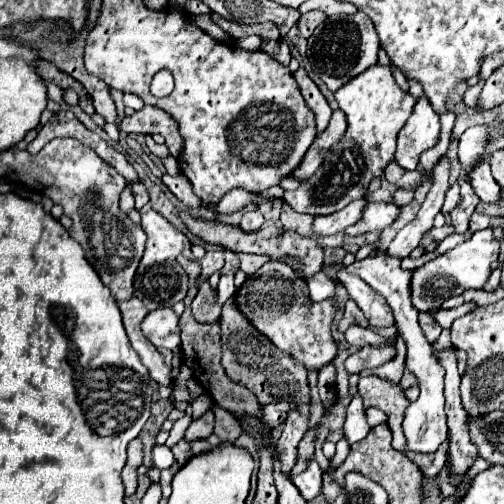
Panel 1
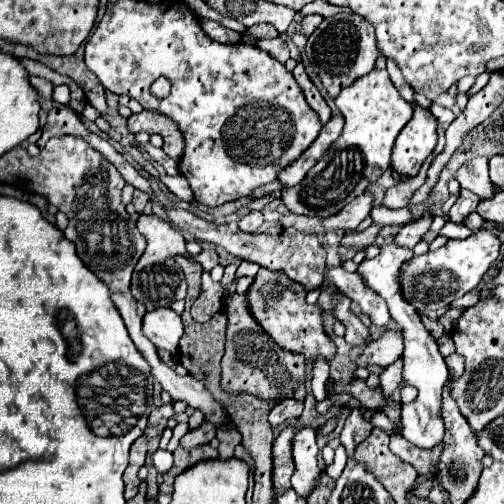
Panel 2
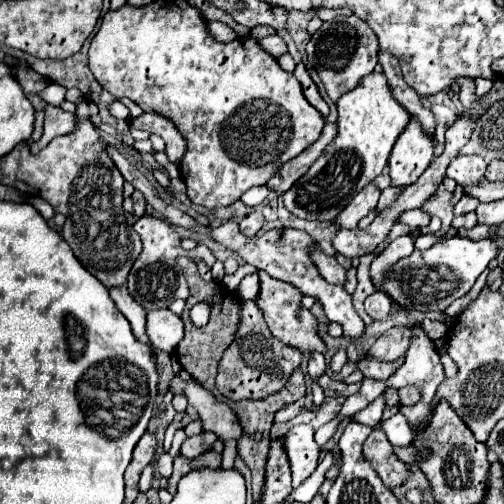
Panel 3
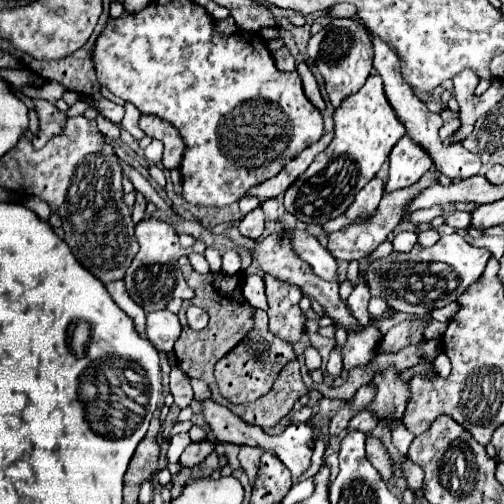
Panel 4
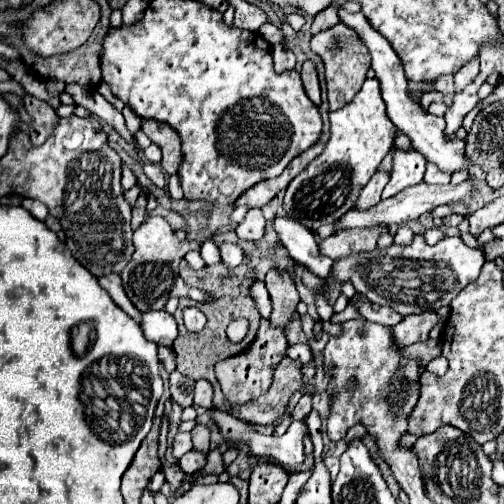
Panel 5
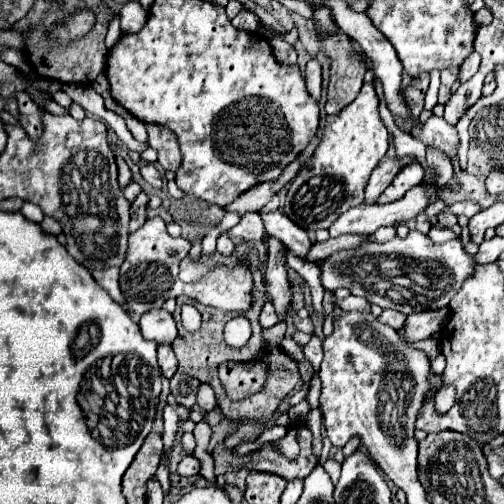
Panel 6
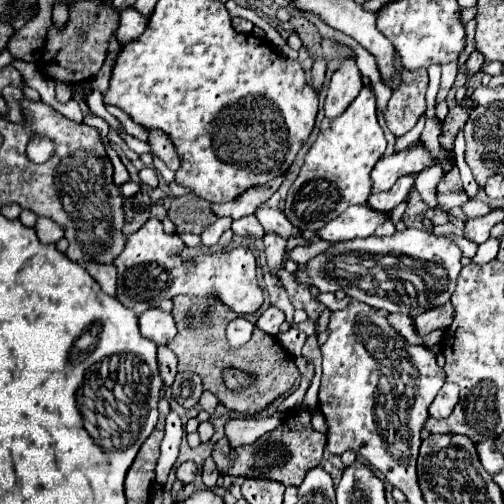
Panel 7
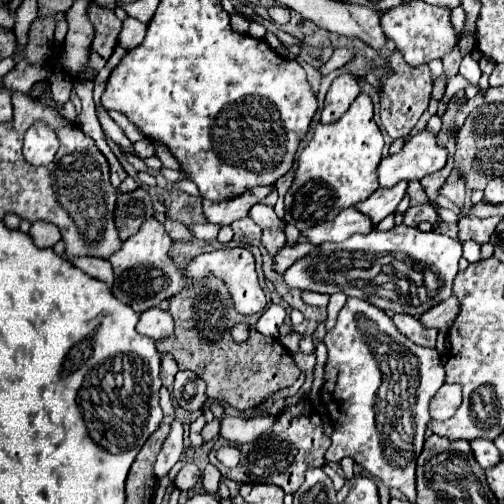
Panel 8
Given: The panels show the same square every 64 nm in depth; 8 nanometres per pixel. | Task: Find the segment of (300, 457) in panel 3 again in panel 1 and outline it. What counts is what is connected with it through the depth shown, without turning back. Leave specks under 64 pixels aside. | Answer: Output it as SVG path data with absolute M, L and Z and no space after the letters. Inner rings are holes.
M310 460L308 468L292 478L292 484L300 490L304 500L316 498L320 494L320 490L322 490L322 470L320 470L318 462Z

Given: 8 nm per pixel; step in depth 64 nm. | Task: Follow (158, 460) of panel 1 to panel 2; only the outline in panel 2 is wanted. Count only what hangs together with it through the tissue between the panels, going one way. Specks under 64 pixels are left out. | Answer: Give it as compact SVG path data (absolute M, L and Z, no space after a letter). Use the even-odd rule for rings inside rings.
M158 450L152 454L152 460L154 460L154 466L160 474L166 474L170 468L172 468L172 454L168 450Z

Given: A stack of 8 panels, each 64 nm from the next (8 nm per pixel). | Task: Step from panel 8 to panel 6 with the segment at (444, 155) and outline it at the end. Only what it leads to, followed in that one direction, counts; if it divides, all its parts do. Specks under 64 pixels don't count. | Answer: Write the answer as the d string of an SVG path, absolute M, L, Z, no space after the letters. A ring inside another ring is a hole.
M398 156L394 160L388 160L388 158L382 160L374 168L374 172L370 174L370 182L368 182L368 188L366 188L366 200L364 202L368 202L368 204L376 202L376 196L380 196L392 184L396 174L412 162L416 162L416 156Z

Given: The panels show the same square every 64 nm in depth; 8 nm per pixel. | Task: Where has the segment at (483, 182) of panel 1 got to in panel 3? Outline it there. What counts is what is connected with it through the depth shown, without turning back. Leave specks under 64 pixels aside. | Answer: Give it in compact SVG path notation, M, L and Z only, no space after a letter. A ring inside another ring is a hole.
M454 156L448 164L446 176L456 180L460 186L476 184L486 172L486 162L482 156Z

